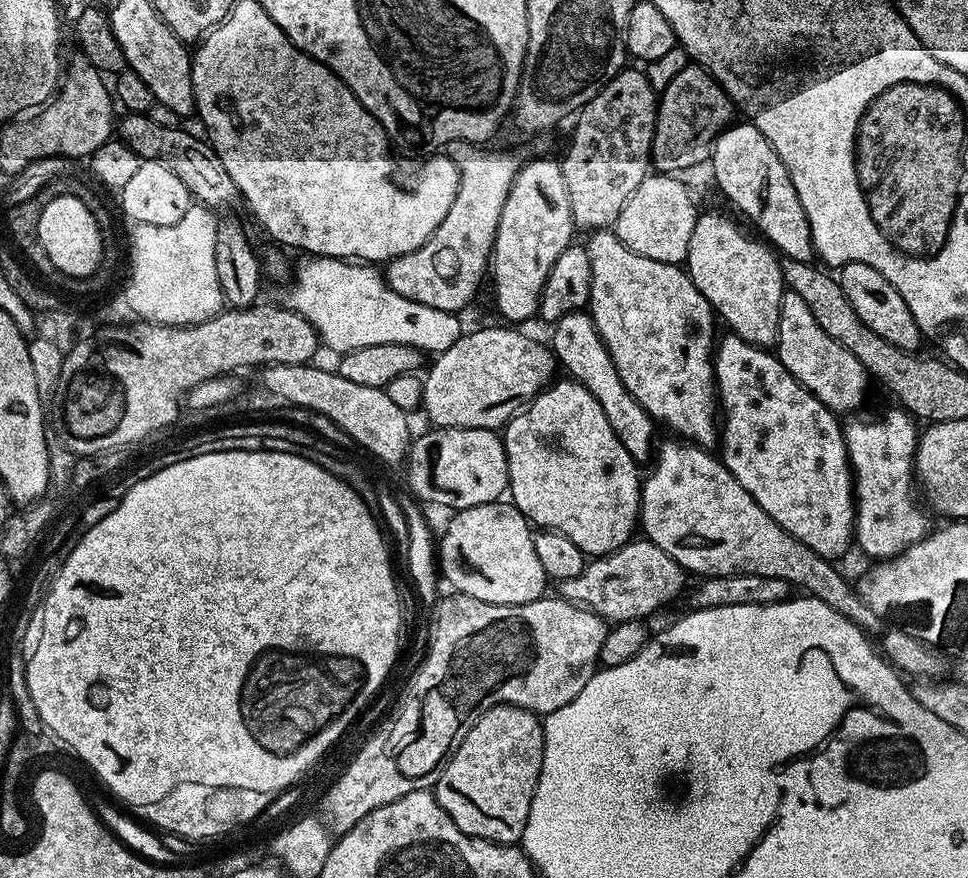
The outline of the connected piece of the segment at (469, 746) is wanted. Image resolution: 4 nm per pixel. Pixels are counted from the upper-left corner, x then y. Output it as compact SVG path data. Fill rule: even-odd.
M494 706L462 738L462 746L458 746L442 778L438 778L434 789L436 801L450 814L454 826L466 835L495 844L519 845L524 839L543 757L541 717L518 706Z

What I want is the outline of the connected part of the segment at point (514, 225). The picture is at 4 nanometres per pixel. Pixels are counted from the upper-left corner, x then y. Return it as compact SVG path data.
M532 160L521 167L520 173L514 178L514 182L510 186L510 194L506 198L506 206L502 206L502 218L498 222L498 230L496 231L496 241L492 247L492 259L490 261L490 284L492 280L492 288L496 291L496 308L505 316L505 321L511 322L513 325L520 326L523 320L528 320L531 316L535 317L540 311L540 295L546 286L546 278L550 278L550 270L554 270L554 262L558 262L558 257L562 255L562 250L566 250L574 242L574 225L572 223L572 215L570 214L570 194L566 194L566 178L560 169L560 160Z

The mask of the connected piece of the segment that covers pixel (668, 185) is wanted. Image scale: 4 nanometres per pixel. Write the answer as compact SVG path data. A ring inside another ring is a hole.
M649 174L638 190L630 194L626 206L622 206L622 214L618 214L614 231L626 247L642 258L683 265L688 259L690 234L694 234L697 215L698 207L680 178L672 174Z

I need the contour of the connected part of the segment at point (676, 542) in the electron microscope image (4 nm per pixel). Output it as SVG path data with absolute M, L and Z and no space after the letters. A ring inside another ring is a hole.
M668 438L655 449L654 459L651 461L652 473L645 475L640 490L640 523L644 528L643 535L658 550L666 550L674 562L678 562L685 573L697 572L697 577L725 576L726 574L766 574L766 578L778 578L788 581L789 585L796 584L807 595L815 596L817 600L826 602L838 614L847 620L852 620L862 629L871 630L882 624L882 618L870 606L860 601L860 593L855 587L848 585L848 580L836 569L837 565L824 556L814 554L810 546L798 542L736 480L734 474L725 466L719 455L711 456L707 447L693 444L683 438Z

